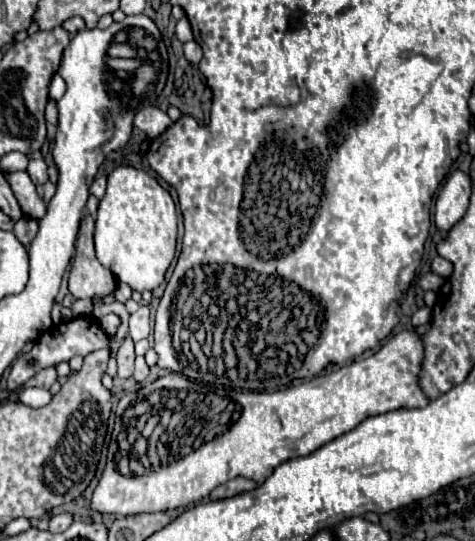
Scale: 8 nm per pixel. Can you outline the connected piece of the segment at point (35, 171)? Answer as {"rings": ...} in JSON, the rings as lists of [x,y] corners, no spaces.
{"rings":[[[31,159],[27,165],[27,173],[35,185],[43,185],[49,181],[47,177],[47,165],[43,159]]]}

